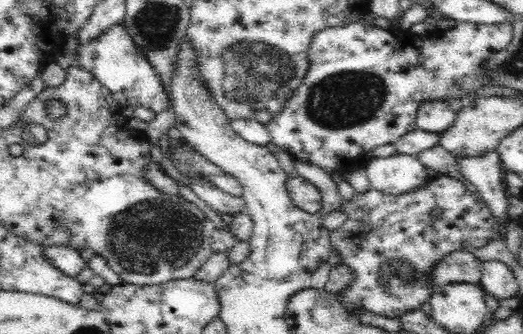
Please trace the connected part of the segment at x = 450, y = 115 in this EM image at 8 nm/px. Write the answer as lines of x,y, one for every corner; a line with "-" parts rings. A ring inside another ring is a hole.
425,101
416,116
416,128
439,135
453,126
456,116
447,101

